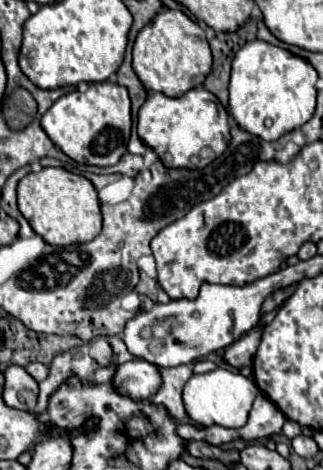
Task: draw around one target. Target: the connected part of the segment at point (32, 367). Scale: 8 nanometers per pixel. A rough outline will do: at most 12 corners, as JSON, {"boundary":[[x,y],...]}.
{"boundary":[[38,362],[26,364],[24,370],[42,382],[48,376],[48,368]]}

